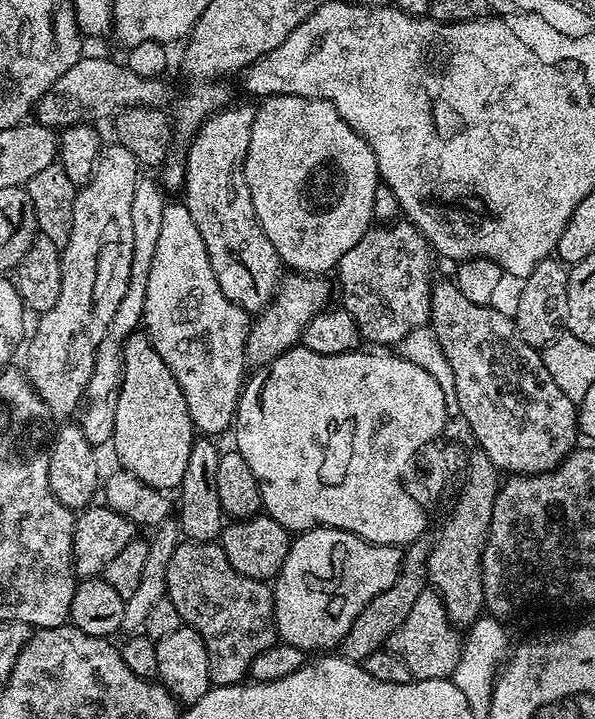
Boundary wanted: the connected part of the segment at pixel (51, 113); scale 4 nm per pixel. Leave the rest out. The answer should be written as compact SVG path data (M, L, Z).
M81 55L78 62L74 62L74 66L70 66L70 70L66 70L66 74L62 74L62 78L58 78L58 82L54 82L54 86L50 86L50 90L46 90L46 94L42 94L42 98L36 104L34 109L34 120L44 127L53 130L63 130L69 128L71 124L83 124L85 122L100 122L96 120L104 120L115 117L116 113L125 108L155 108L157 106L167 105L168 88L164 85L163 79L155 80L154 78L138 78L138 74L131 72L123 63L120 64L116 60L107 60L104 56L88 56Z

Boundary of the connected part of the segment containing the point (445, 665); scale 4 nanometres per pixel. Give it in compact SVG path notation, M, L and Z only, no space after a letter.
M434 590L418 594L410 614L406 614L406 622L402 622L394 637L395 652L400 655L402 662L406 662L406 666L410 666L417 680L443 680L451 677L458 666L461 645L461 633L454 627L440 601L440 595Z

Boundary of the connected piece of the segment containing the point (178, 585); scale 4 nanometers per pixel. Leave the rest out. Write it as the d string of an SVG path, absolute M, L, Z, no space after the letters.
M185 539L174 550L174 558L170 558L170 566L166 570L166 586L166 599L174 602L181 621L194 629L206 646L210 678L215 687L241 683L251 673L254 658L258 658L258 654L262 654L262 650L266 650L271 644L277 643L272 588L265 581L238 574L238 570L230 566L230 558L226 558L219 543L203 544L197 540Z

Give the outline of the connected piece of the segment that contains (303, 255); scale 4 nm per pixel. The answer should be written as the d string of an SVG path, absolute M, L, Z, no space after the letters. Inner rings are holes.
M270 96L261 99L256 108L254 126L250 130L250 150L244 169L246 186L250 186L250 198L254 202L254 214L258 214L258 222L262 230L266 230L266 238L274 242L274 250L280 256L281 265L288 267L289 264L293 273L307 274L312 278L319 274L328 274L324 272L330 271L331 268L333 271L339 265L342 254L346 254L346 250L351 250L353 246L358 246L358 238L362 238L368 233L368 229L373 227L374 190L378 183L374 150L370 150L368 143L344 121L342 114L338 114L334 106L330 106L330 102L301 96Z

